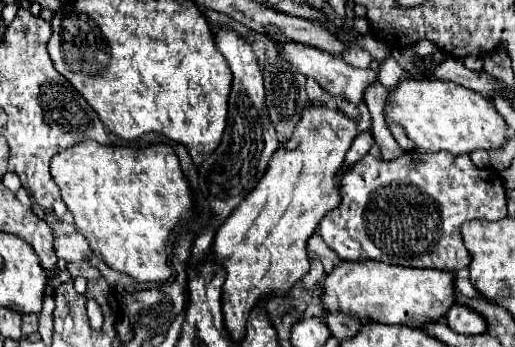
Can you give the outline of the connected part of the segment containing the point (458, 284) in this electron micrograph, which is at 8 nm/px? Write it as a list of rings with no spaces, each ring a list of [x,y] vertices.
[[[459,278],[454,280],[456,289],[464,296],[469,298],[485,299],[476,289],[474,289],[469,278]]]

